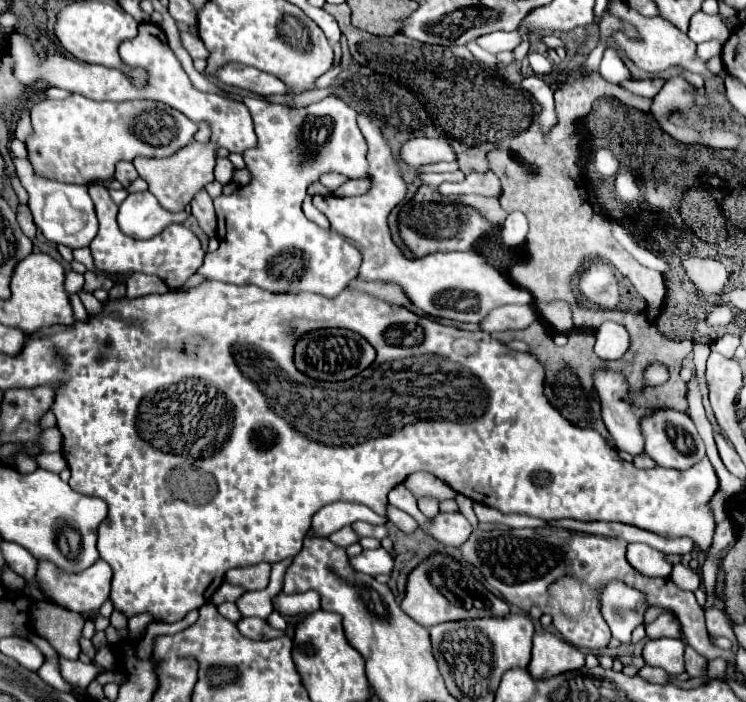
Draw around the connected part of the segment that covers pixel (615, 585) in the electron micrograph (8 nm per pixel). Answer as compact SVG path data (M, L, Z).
M613 579L601 587L599 603L603 619L611 627L613 637L621 643L631 641L633 629L643 625L643 615L649 607L643 591L629 587L619 579Z

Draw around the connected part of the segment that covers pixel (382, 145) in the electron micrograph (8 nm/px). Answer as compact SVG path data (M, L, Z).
M359 115L357 125L367 141L367 175L371 179L371 187L365 195L357 197L335 197L335 195L315 195L313 205L329 219L331 229L345 239L355 241L363 255L363 265L359 279L365 281L393 281L399 283L407 297L413 301L415 307L425 311L427 315L435 317L435 307L449 307L449 317L453 321L465 321L465 323L481 323L489 311L501 305L517 303L517 305L529 305L533 303L533 295L523 289L515 287L511 281L507 281L489 261L477 251L467 253L435 253L421 259L407 259L403 251L395 245L389 231L389 213L393 207L405 199L407 195L407 183L403 179L403 173L397 165L397 159L387 143L387 139L381 133L381 127L369 117Z

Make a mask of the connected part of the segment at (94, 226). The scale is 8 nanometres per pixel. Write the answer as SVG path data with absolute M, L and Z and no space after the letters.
M13 159L17 175L25 191L29 193L29 209L35 225L41 229L43 237L53 243L67 245L71 249L89 247L98 233L98 220L93 201L87 193L87 185L75 183L59 183L53 179L45 179L33 171L33 165L27 159Z

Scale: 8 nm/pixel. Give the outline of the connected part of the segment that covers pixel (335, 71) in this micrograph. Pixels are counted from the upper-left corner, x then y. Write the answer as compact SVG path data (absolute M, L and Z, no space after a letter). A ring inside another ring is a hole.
M338 65L334 68L331 68L327 73L323 74L319 79L316 81L316 87L318 89L323 89L329 87L334 79L339 75L341 72L341 66Z

